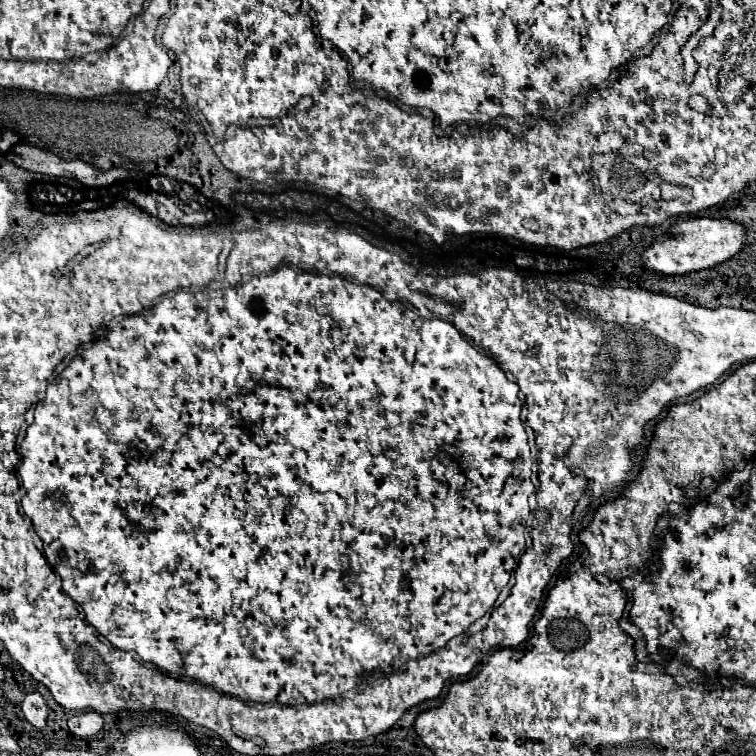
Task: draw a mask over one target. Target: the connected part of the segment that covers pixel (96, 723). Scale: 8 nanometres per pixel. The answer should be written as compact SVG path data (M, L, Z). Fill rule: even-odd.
M80 712L78 718L70 718L68 728L70 728L70 732L74 732L80 738L90 738L102 730L102 724L104 724L104 720L98 712Z

